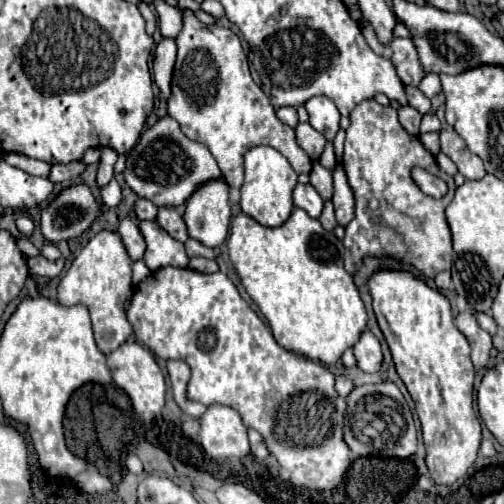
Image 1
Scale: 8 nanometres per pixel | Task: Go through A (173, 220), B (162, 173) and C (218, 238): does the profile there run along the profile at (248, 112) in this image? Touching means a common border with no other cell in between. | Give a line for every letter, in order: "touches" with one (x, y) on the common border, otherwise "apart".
A: apart
B: touches (197, 142)
C: touches (229, 191)

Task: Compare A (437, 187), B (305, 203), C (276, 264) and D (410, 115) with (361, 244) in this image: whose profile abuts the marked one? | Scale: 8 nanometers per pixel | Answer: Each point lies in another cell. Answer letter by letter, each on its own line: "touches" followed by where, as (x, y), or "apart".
A: touches (431, 174)
B: apart
C: touches (343, 261)
D: touches (403, 126)

